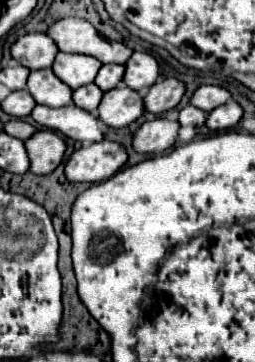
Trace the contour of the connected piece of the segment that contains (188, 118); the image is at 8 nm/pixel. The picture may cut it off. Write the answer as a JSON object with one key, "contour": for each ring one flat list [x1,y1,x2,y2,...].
{"contour":[[185,106,185,108,179,112,181,126,201,128,201,126,205,126,205,118,207,118,207,112,203,112,203,110,195,108,195,106]]}

